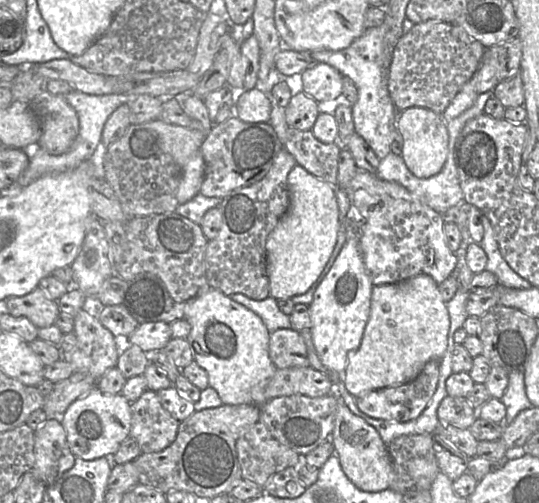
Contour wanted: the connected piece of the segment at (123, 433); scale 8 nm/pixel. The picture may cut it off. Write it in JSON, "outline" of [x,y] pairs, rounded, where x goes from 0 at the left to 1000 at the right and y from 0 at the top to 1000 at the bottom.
{"outline":[[[174,767],[158,785],[130,803],[111,831],[111,839],[121,853],[126,887],[139,909],[165,917],[195,909],[210,917],[210,905],[217,899],[226,879],[241,867],[243,801],[224,781],[200,783]]]}

